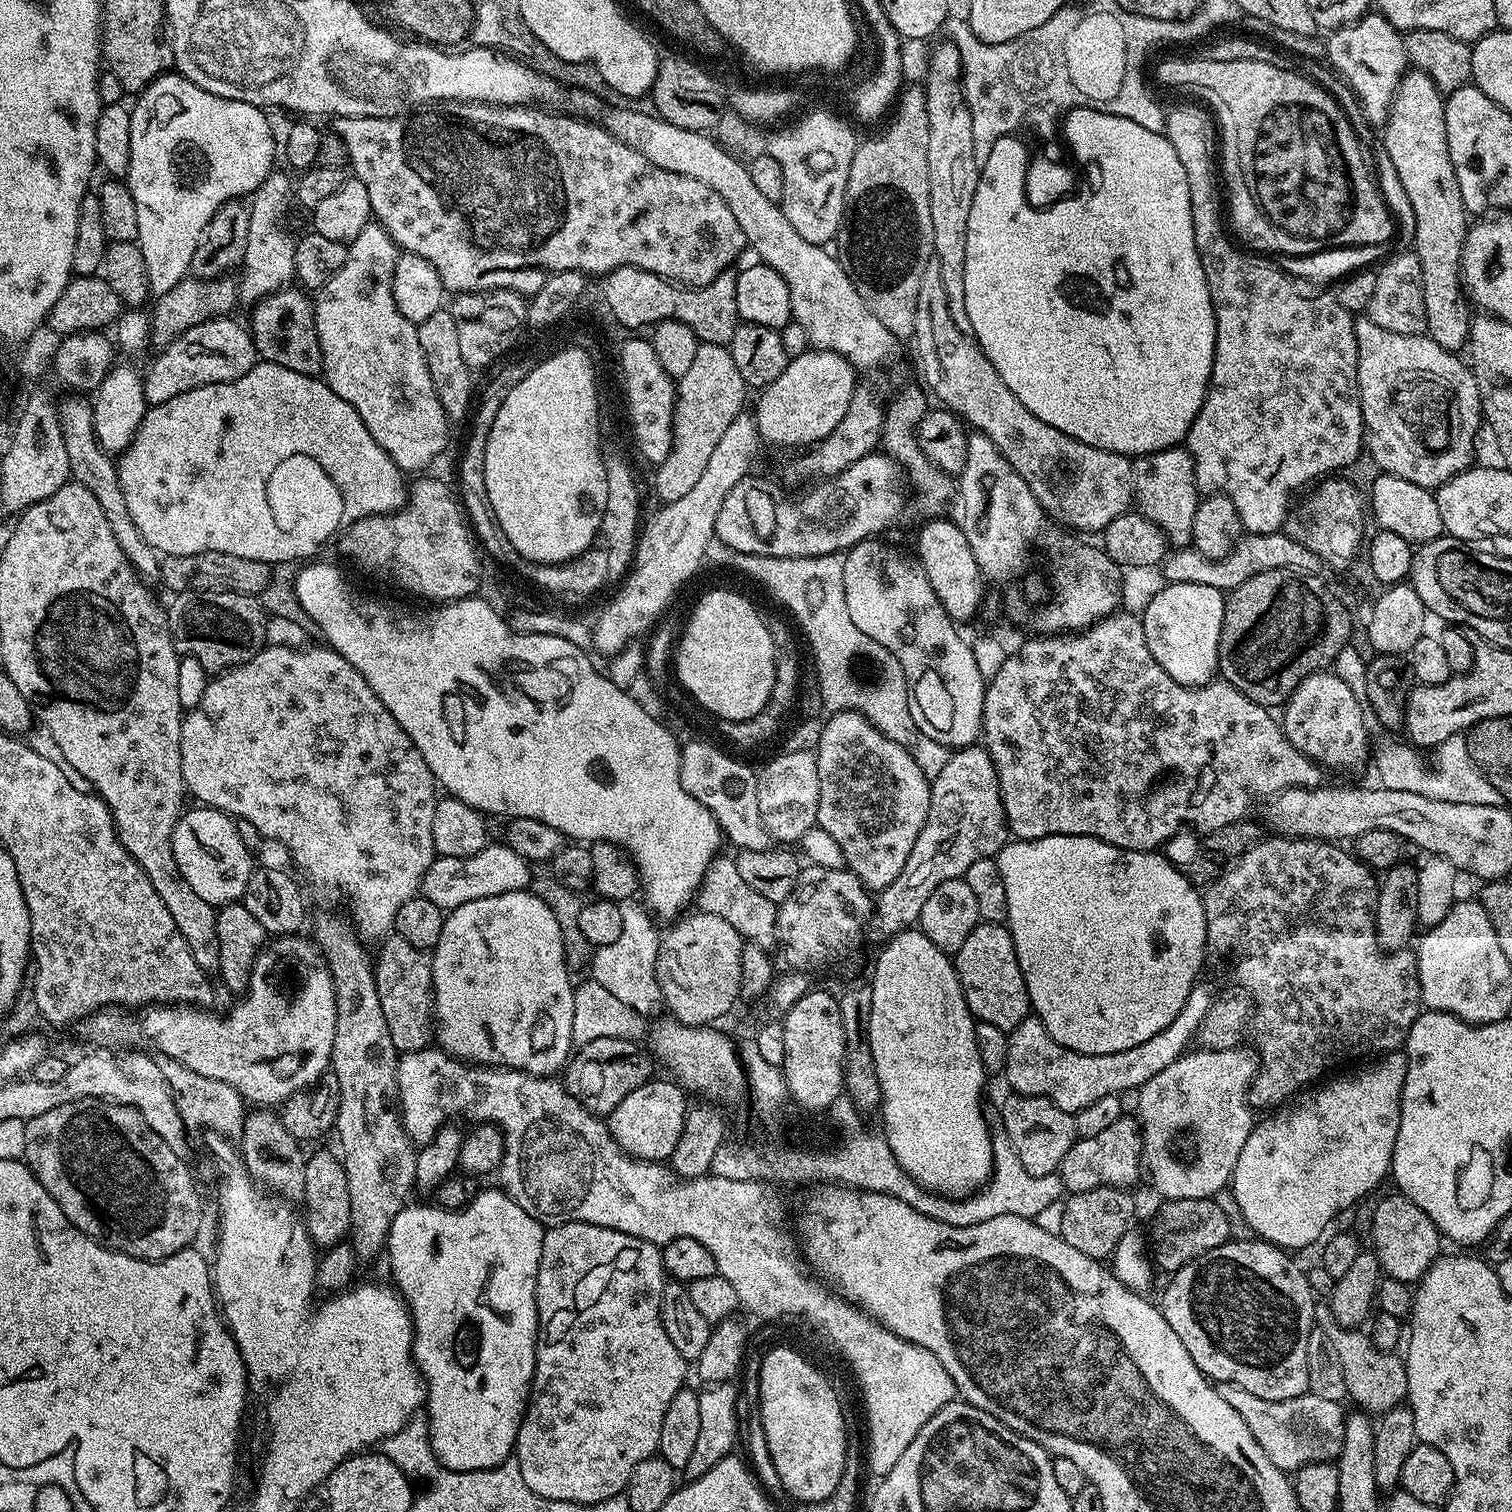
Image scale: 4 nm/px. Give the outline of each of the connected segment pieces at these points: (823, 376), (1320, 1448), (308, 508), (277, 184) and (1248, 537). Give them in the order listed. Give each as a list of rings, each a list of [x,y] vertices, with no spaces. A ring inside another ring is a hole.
[[[807,350],[801,356],[793,355],[789,359],[786,370],[770,382],[759,393],[756,400],[756,410],[754,417],[757,430],[760,431],[761,441],[772,444],[781,444],[784,448],[792,448],[795,444],[806,444],[805,446],[815,446],[824,440],[831,431],[834,430],[842,418],[846,417],[847,408],[850,406],[851,398],[858,389],[856,376],[857,369],[844,356],[839,356],[837,352],[826,352],[823,350]]]
[[[1236,1384],[1221,1385],[1220,1396],[1234,1410],[1238,1410],[1262,1450],[1266,1451],[1270,1462],[1278,1466],[1281,1472],[1292,1474],[1303,1465],[1320,1460],[1332,1462],[1339,1457],[1346,1419],[1341,1403],[1327,1401],[1309,1392],[1292,1399],[1262,1399]]]
[[[261,359],[249,372],[242,374],[242,378],[231,380],[229,384],[211,384],[186,390],[186,394],[170,398],[170,402],[151,405],[128,447],[119,453],[118,473],[130,518],[134,518],[134,526],[138,526],[142,538],[146,538],[146,542],[157,553],[185,556],[199,552],[223,552],[225,556],[250,558],[269,566],[284,564],[287,560],[311,561],[315,557],[312,555],[332,535],[335,537],[343,524],[350,525],[367,516],[398,512],[405,507],[408,499],[405,473],[393,462],[390,454],[386,454],[386,450],[374,442],[370,430],[366,430],[366,422],[362,422],[358,410],[354,410],[350,402],[338,398],[338,394],[334,394],[334,390],[330,390],[323,379],[286,369],[266,359]]]
[[[274,170],[250,196],[250,234],[246,238],[246,254],[242,265],[244,277],[238,280],[243,299],[245,296],[249,302],[257,302],[273,292],[287,289],[296,274],[296,240],[280,225],[288,212],[288,199],[294,196],[294,180],[287,176],[287,171],[284,172]]]
[[[1284,531],[1258,534],[1248,532],[1241,535],[1240,541],[1220,560],[1206,558],[1198,549],[1191,546],[1169,551],[1163,561],[1164,580],[1169,584],[1197,584],[1198,586],[1214,586],[1219,592],[1229,593],[1232,589],[1242,586],[1254,574],[1262,574],[1266,570],[1294,568],[1298,572],[1309,574],[1319,573],[1322,562],[1306,546],[1294,542]]]

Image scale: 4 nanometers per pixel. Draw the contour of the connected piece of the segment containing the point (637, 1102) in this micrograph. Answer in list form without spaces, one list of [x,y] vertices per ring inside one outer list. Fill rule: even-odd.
[[[653,1078],[642,1086],[630,1090],[630,1094],[626,1094],[626,1098],[622,1098],[618,1106],[614,1106],[614,1110],[606,1117],[606,1123],[614,1142],[618,1142],[625,1156],[635,1156],[636,1159],[645,1162],[664,1162],[671,1157],[674,1146],[678,1146],[678,1138],[682,1138],[686,1114],[690,1107],[690,1101],[684,1095],[686,1095],[685,1089],[675,1079]]]

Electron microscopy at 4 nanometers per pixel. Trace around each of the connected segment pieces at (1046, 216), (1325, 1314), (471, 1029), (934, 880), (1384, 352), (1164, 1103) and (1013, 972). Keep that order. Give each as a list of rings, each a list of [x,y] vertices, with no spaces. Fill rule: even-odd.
[[[1091,106],[1073,108],[1063,117],[1062,136],[1063,132],[1073,158],[1084,171],[1084,181],[1081,184],[1079,181],[1075,194],[1051,208],[1034,208],[1026,198],[1024,179],[1028,173],[1030,151],[1020,141],[1023,139],[1019,135],[996,136],[988,157],[983,157],[978,190],[974,190],[974,206],[970,206],[970,222],[966,222],[966,314],[970,318],[971,335],[1002,382],[1010,386],[1018,402],[1022,402],[1030,414],[1042,418],[1042,422],[1062,430],[1062,434],[1129,458],[1144,456],[1147,452],[1161,452],[1163,448],[1175,448],[1187,437],[1194,418],[1204,405],[1216,349],[1216,311],[1194,242],[1186,170],[1182,170],[1182,162],[1165,133],[1146,130],[1130,118],[1098,112]]]
[[[1320,1302],[1316,1306],[1315,1323],[1324,1331],[1326,1338],[1334,1345],[1338,1354],[1338,1362],[1342,1362],[1342,1374],[1346,1377],[1347,1399],[1353,1400],[1359,1411],[1380,1418],[1391,1408],[1405,1403],[1408,1395],[1406,1370],[1403,1359],[1396,1352],[1383,1352],[1372,1344],[1372,1337],[1360,1328],[1347,1328],[1334,1318],[1332,1309],[1327,1303]]]
[[[528,890],[507,892],[451,909],[430,959],[434,1020],[440,1023],[438,1044],[445,1052],[474,1064],[519,1068],[531,1076],[556,1074],[567,1065],[574,1048],[574,980],[564,957],[562,930],[539,896]]]
[[[969,746],[953,751],[952,757],[940,768],[940,773],[931,781],[932,801],[930,814],[926,814],[926,822],[914,838],[914,850],[910,850],[910,858],[906,858],[906,866],[883,889],[878,896],[878,920],[880,916],[880,932],[884,938],[891,938],[898,932],[903,932],[909,926],[915,925],[920,919],[922,905],[926,898],[934,894],[934,890],[942,882],[959,880],[974,866],[974,862],[995,857],[996,853],[1009,843],[1010,833],[1008,821],[1004,818],[1004,807],[1000,797],[1000,783],[994,762],[988,749],[983,746]]]
[[[1360,318],[1356,320],[1356,341],[1358,342],[1358,374],[1356,375],[1356,381],[1360,387],[1360,409],[1362,410],[1362,418],[1364,419],[1364,430],[1366,433],[1366,451],[1373,456],[1374,462],[1377,463],[1379,471],[1389,476],[1397,476],[1398,478],[1406,478],[1406,482],[1414,482],[1414,486],[1422,486],[1429,490],[1435,490],[1441,488],[1450,478],[1454,478],[1460,472],[1465,472],[1467,468],[1473,467],[1474,460],[1472,455],[1476,452],[1476,427],[1482,424],[1482,413],[1480,411],[1480,391],[1476,385],[1476,379],[1472,376],[1471,367],[1466,366],[1459,360],[1459,355],[1456,352],[1448,352],[1442,346],[1438,346],[1438,342],[1434,342],[1432,337],[1425,334],[1422,336],[1411,336],[1410,334],[1394,334],[1390,330],[1382,330],[1382,326],[1374,326],[1374,322],[1367,318]]]
[[[1237,1046],[1217,1052],[1189,1051],[1139,1088],[1138,1123],[1144,1137],[1142,1164],[1146,1169],[1146,1180],[1148,1176],[1160,1198],[1206,1199],[1229,1187],[1238,1154],[1242,1154],[1242,1146],[1246,1146],[1246,1138],[1254,1127],[1253,1109],[1246,1093],[1250,1088],[1250,1077],[1257,1073],[1258,1060],[1251,1051],[1243,1052],[1242,1049]],[[1184,1124],[1192,1124],[1192,1128],[1216,1128],[1216,1164],[1212,1164],[1212,1168],[1188,1172],[1188,1168],[1180,1168],[1180,1164],[1168,1160],[1168,1136],[1172,1136],[1172,1128],[1184,1128]]]
[[[977,924],[970,938],[966,938],[966,942],[962,942],[955,952],[954,963],[968,1009],[979,1023],[998,1026],[1003,1032],[1009,1033],[1032,1012],[1026,978],[1018,962],[1012,933],[1004,924]]]

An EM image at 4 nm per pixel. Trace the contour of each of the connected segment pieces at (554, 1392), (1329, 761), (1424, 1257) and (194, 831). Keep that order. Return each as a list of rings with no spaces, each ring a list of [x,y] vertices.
[[[582,1222],[558,1224],[545,1231],[536,1279],[536,1309],[540,1315],[540,1331],[536,1338],[536,1372],[532,1376],[532,1391],[528,1406],[524,1409],[514,1449],[514,1459],[522,1470],[522,1479],[526,1486],[530,1486],[530,1490],[534,1490],[534,1494],[542,1494],[542,1498],[573,1500],[579,1504],[597,1504],[611,1496],[621,1495],[627,1489],[635,1467],[659,1449],[666,1410],[674,1394],[685,1387],[684,1375],[690,1372],[682,1354],[674,1350],[674,1342],[670,1342],[670,1334],[666,1334],[660,1317],[660,1299],[664,1297],[665,1283],[664,1257],[661,1249],[649,1240]]]
[[[1325,670],[1310,674],[1300,681],[1300,685],[1292,691],[1286,703],[1283,705],[1282,727],[1286,738],[1302,754],[1306,754],[1309,760],[1328,768],[1356,768],[1368,756],[1368,740],[1370,734],[1366,726],[1362,726],[1362,709],[1358,706],[1350,687],[1342,678],[1338,678],[1335,671]]]
[[[1403,1194],[1395,1195],[1378,1201],[1376,1209],[1372,1212],[1373,1244],[1370,1244],[1370,1248],[1375,1252],[1380,1263],[1380,1271],[1385,1277],[1397,1279],[1398,1282],[1412,1286],[1424,1277],[1428,1267],[1436,1261],[1437,1256],[1441,1255],[1442,1237],[1440,1231],[1434,1226],[1434,1222],[1430,1222],[1430,1218],[1425,1212],[1418,1211],[1414,1202],[1410,1202],[1408,1197]]]
[[[207,806],[195,807],[189,807],[181,815],[172,835],[172,849],[178,870],[182,878],[190,882],[192,889],[200,897],[206,898],[206,902],[223,906],[239,901],[254,871],[253,853],[243,845],[236,829],[237,821],[227,812]]]

